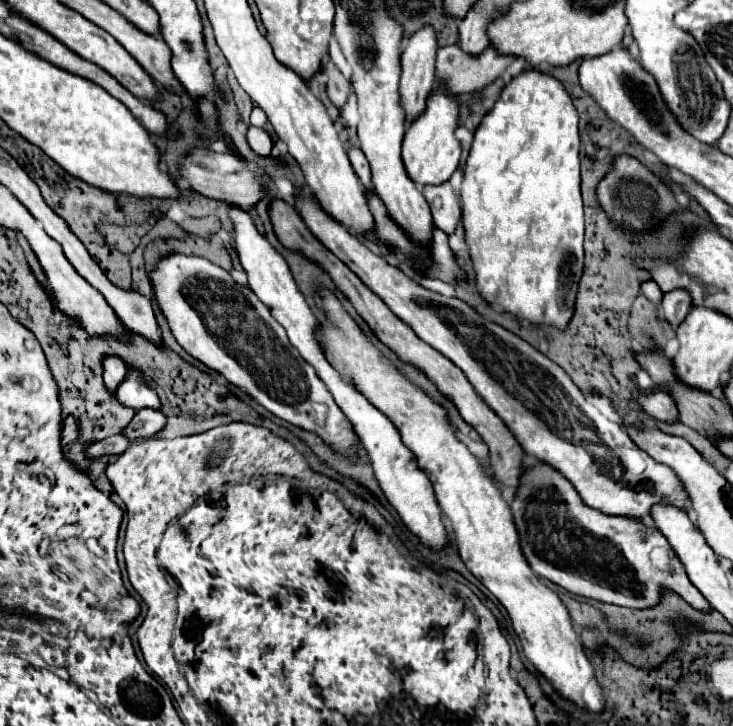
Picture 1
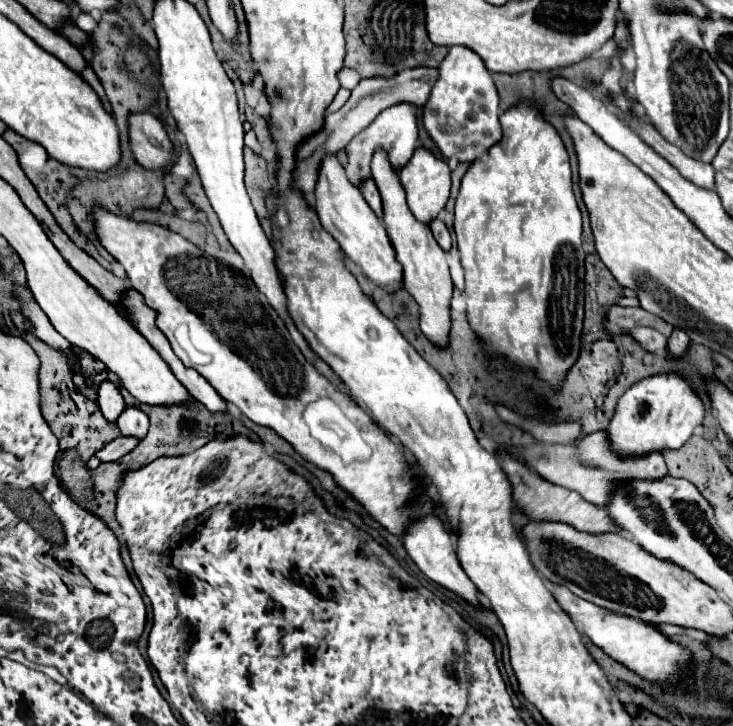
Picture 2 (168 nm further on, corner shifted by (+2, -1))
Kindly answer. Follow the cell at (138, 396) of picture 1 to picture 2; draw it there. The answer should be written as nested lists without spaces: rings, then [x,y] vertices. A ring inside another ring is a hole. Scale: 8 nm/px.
[[[127,406],[119,418],[117,418],[117,426],[121,428],[123,436],[135,436],[135,438],[145,438],[147,430],[149,430],[149,420],[147,414],[135,406]]]

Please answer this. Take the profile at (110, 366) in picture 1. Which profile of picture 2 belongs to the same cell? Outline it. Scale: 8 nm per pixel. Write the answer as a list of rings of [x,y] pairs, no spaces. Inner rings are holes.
[[[103,380],[103,382],[99,384],[97,404],[99,404],[103,416],[105,416],[109,422],[115,422],[117,416],[119,416],[119,414],[123,412],[123,408],[125,408],[125,400],[123,400],[119,388],[117,388],[113,382],[109,382],[109,380]]]

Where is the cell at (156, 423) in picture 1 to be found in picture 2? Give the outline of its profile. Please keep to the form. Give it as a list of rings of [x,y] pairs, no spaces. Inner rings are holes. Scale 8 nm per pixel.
[[[119,436],[115,440],[111,440],[109,444],[105,444],[99,452],[97,452],[97,458],[101,462],[113,462],[113,460],[119,460],[121,456],[125,456],[127,452],[131,452],[135,446],[139,444],[139,440],[131,438],[131,436]]]

